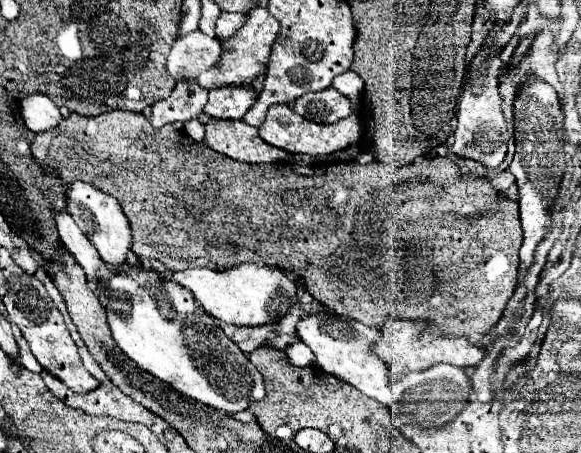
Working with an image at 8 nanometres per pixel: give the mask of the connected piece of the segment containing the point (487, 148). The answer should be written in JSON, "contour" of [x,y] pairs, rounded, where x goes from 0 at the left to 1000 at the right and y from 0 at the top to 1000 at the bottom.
{"contour":[[[828,104],[828,113],[818,121],[811,152],[804,161],[804,179],[797,188],[793,214],[790,214],[790,241],[787,241],[787,285],[783,285],[783,316],[773,320],[773,333],[797,351],[814,351],[849,382],[855,382],[869,338],[873,338],[873,311],[876,294],[869,280],[869,258],[862,249],[862,219],[855,205],[859,188],[859,130],[862,113],[838,113]]]}

